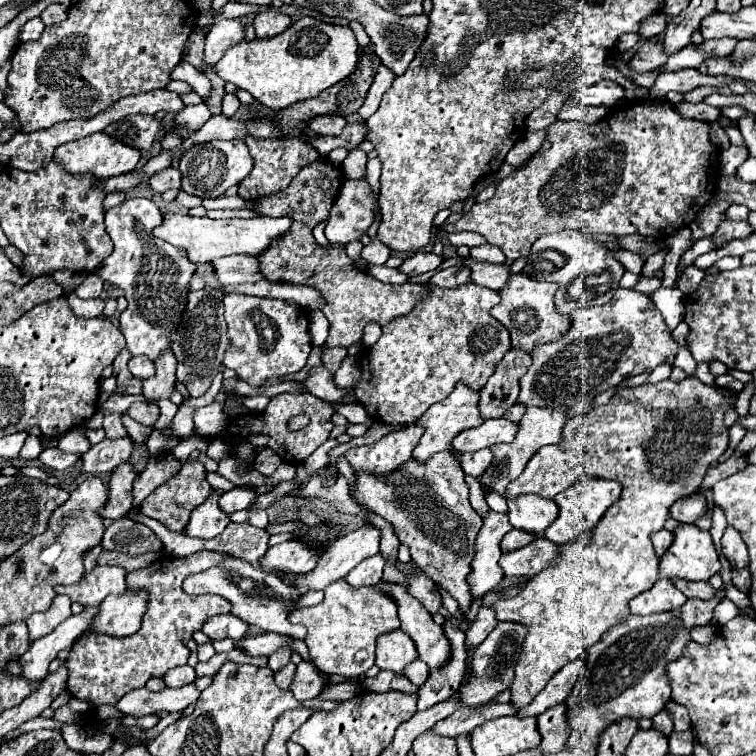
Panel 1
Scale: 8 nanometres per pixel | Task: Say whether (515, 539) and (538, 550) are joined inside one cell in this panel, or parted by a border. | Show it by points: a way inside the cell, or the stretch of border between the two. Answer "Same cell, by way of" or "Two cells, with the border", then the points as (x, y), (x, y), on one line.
Two cells, with the border (502, 554), (507, 554), (511, 551), (517, 551), (517, 549), (521, 549), (521, 547), (529, 545), (529, 543), (532, 543), (536, 539), (536, 536)

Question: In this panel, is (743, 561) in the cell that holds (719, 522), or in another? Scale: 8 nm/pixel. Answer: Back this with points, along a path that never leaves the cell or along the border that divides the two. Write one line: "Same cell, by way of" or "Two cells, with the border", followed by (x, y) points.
Two cells, with the border (723, 553), (721, 539), (723, 537), (723, 533), (725, 533), (725, 529), (727, 529), (728, 526)

